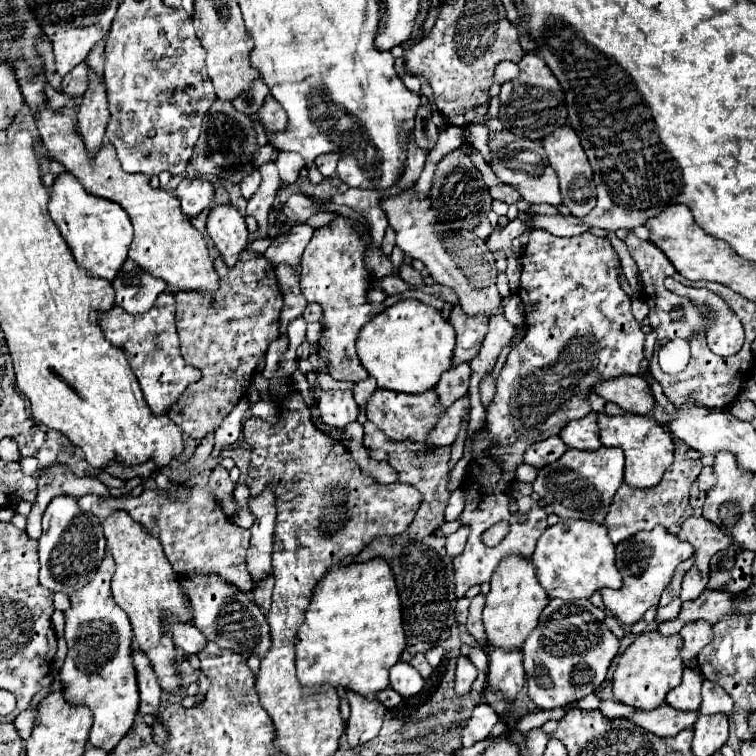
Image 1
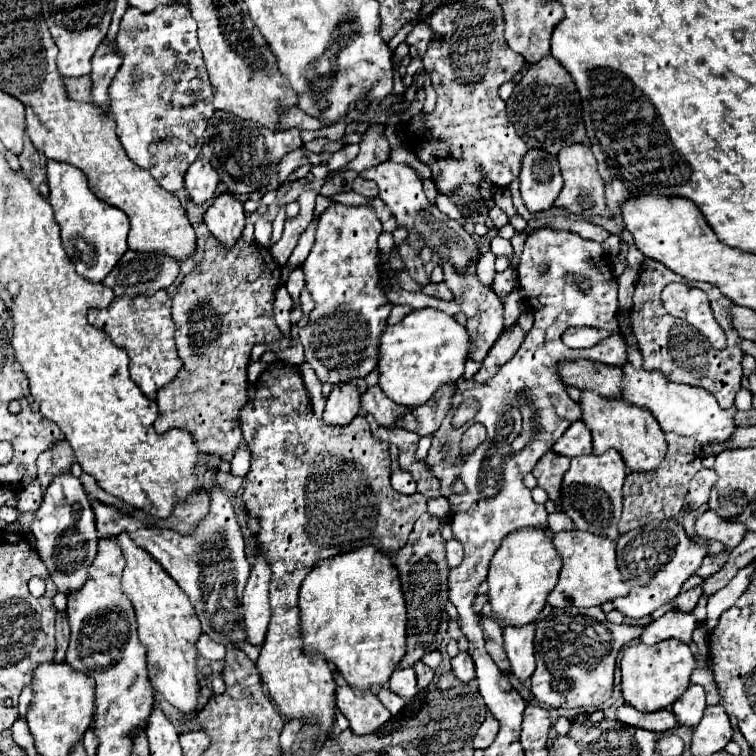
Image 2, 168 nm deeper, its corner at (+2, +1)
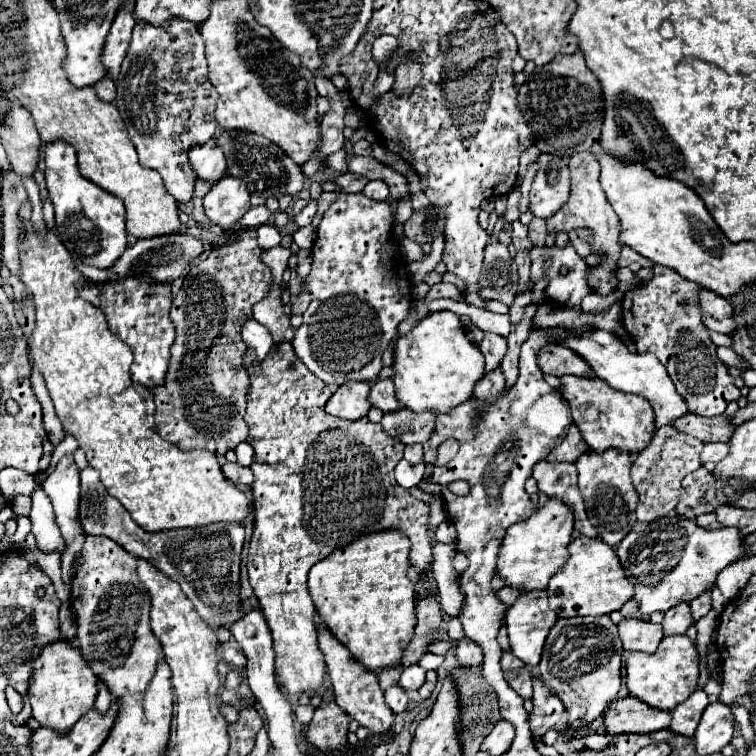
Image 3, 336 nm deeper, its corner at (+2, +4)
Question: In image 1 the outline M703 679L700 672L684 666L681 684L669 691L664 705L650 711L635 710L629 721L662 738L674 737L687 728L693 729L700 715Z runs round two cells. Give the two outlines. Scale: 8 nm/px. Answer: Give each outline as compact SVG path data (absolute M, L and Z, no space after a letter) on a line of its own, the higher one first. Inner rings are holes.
M684 666L681 684L669 691L665 703L674 709L680 709L681 712L699 712L703 679L700 672Z
M664 703L650 711L635 710L628 719L657 737L670 738L687 728L693 729L699 715L700 712L681 712Z

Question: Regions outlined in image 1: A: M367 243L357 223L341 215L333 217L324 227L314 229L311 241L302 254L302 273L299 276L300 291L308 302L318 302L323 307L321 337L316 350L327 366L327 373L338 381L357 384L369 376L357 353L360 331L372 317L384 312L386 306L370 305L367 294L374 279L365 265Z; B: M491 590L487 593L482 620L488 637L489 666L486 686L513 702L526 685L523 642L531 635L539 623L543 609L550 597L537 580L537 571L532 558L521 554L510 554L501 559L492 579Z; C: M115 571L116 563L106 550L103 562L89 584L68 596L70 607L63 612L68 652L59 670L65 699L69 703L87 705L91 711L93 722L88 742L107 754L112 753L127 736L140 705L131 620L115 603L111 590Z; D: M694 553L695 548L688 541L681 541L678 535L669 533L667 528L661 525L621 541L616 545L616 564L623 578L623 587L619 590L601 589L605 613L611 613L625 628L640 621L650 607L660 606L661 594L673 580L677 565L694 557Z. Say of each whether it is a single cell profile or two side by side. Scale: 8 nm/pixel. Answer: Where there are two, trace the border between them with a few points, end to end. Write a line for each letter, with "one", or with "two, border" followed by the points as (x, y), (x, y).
A: one
B: two, border (490, 647), (496, 646), (507, 650), (516, 647), (521, 648)
C: one
D: one

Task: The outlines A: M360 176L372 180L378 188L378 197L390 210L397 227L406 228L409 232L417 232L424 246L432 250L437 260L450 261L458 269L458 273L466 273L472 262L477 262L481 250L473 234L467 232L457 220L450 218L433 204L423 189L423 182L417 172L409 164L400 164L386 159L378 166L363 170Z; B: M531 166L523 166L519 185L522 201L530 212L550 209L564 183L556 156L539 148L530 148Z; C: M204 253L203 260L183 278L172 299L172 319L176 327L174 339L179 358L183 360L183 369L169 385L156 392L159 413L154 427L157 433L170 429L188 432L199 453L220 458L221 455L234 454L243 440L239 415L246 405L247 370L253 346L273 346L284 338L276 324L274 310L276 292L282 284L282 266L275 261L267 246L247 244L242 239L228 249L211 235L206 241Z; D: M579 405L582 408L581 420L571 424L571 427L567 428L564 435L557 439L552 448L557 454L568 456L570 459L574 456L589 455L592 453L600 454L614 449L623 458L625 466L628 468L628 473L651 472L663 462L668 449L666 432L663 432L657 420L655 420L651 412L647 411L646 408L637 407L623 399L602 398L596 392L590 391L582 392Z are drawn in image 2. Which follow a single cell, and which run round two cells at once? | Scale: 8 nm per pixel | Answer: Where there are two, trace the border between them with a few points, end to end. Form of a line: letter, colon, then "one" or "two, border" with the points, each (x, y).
A: one
B: one
C: one
D: two, border (581, 419), (590, 431), (593, 452)

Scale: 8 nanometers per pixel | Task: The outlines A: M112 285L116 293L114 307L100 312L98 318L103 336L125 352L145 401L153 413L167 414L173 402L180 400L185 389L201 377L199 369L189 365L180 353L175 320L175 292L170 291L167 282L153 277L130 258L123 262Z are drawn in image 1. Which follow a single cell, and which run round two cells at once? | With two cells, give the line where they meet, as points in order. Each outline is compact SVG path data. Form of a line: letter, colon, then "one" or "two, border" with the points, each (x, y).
A: two, border (168, 289), (165, 289), (147, 310), (138, 314), (127, 312), (115, 304)

